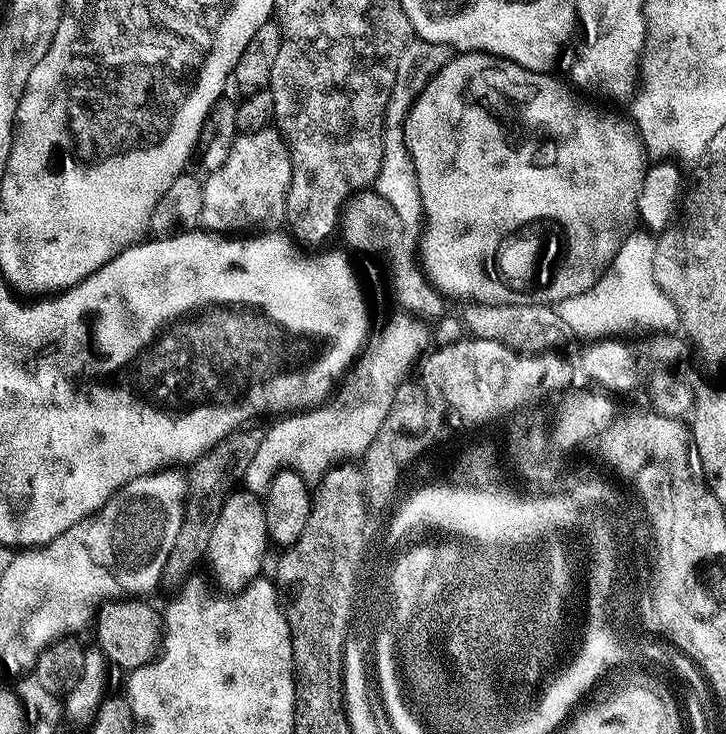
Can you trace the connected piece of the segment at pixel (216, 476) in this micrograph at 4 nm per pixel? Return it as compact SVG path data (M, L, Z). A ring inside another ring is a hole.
M241 430L232 432L226 438L222 438L212 449L206 454L202 454L187 469L188 477L188 497L184 501L184 521L182 528L178 530L178 536L174 538L173 549L170 550L170 558L166 558L166 566L162 577L163 583L166 585L173 584L179 586L193 575L196 563L205 559L208 551L208 539L214 530L214 522L220 516L221 510L224 508L224 500L230 493L243 481L246 474L246 466L250 466L250 458L254 458L254 450L258 450L258 442L260 436L257 433L248 432L249 430Z

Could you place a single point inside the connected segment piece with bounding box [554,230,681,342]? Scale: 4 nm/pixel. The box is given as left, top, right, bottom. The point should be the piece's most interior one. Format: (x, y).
(622, 300)

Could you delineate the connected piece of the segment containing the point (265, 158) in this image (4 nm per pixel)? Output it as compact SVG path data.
M269 126L257 132L245 132L237 135L230 154L218 170L207 173L203 181L202 214L200 224L209 232L217 234L244 234L247 228L252 230L276 230L286 220L286 198L292 181L292 156L283 136L275 127Z

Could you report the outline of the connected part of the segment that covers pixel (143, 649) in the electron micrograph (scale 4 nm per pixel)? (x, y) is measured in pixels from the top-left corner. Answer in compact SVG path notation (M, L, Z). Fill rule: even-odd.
M120 598L115 602L109 602L96 613L94 629L96 628L96 640L101 652L109 665L116 664L123 670L141 668L156 659L162 651L164 639L164 621L161 613L144 598Z

